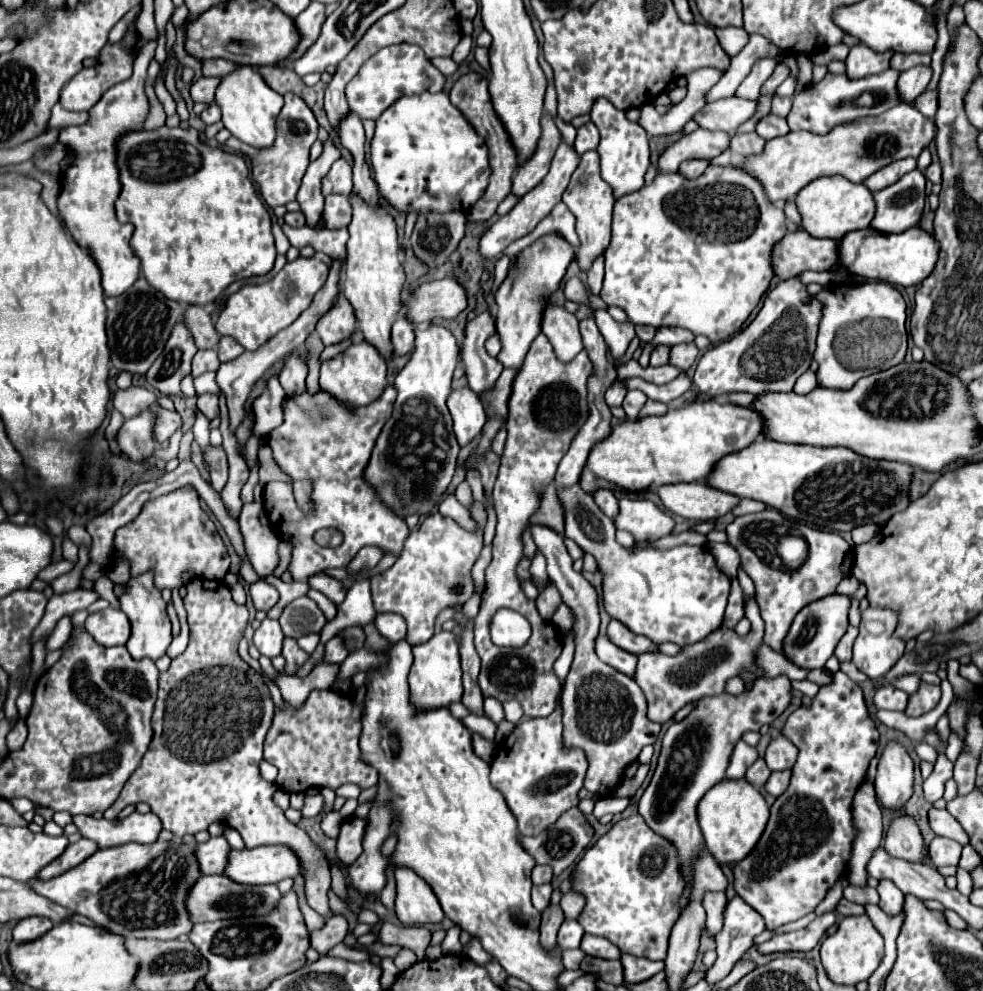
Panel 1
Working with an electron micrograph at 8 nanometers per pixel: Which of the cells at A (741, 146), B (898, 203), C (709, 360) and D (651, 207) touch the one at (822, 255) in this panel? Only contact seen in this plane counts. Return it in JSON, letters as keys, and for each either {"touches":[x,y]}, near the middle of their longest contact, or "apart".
{"A":"apart","B":"apart","C":{"touches":[789,277]},"D":{"touches":[772,252]}}

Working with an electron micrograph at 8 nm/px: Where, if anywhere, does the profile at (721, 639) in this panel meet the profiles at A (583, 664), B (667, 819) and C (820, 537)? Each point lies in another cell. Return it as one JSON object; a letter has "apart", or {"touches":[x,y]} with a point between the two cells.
{"A":{"touches":[646,702]},"B":{"touches":[710,695]},"C":{"touches":[760,617]}}

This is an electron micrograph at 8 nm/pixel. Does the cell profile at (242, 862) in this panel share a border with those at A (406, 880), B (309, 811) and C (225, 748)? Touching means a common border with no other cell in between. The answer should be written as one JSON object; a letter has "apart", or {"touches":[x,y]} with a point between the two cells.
{"A":"apart","B":"apart","C":{"touches":[282,845]}}

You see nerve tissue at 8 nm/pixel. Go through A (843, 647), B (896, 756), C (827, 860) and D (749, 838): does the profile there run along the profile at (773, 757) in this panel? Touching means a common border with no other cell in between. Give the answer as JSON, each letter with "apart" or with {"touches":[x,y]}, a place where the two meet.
{"A":"apart","B":"apart","C":{"touches":[794,745]},"D":"apart"}

